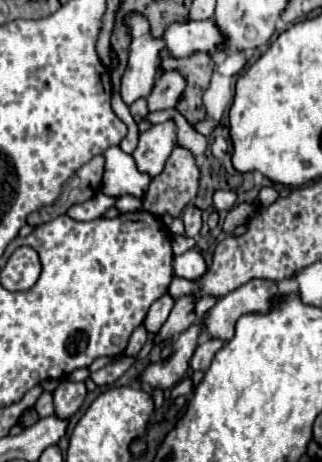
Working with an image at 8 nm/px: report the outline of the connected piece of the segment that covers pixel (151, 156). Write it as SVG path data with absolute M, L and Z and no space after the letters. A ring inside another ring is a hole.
M175 122L155 124L139 136L139 144L133 152L137 168L151 178L159 176L175 144Z

